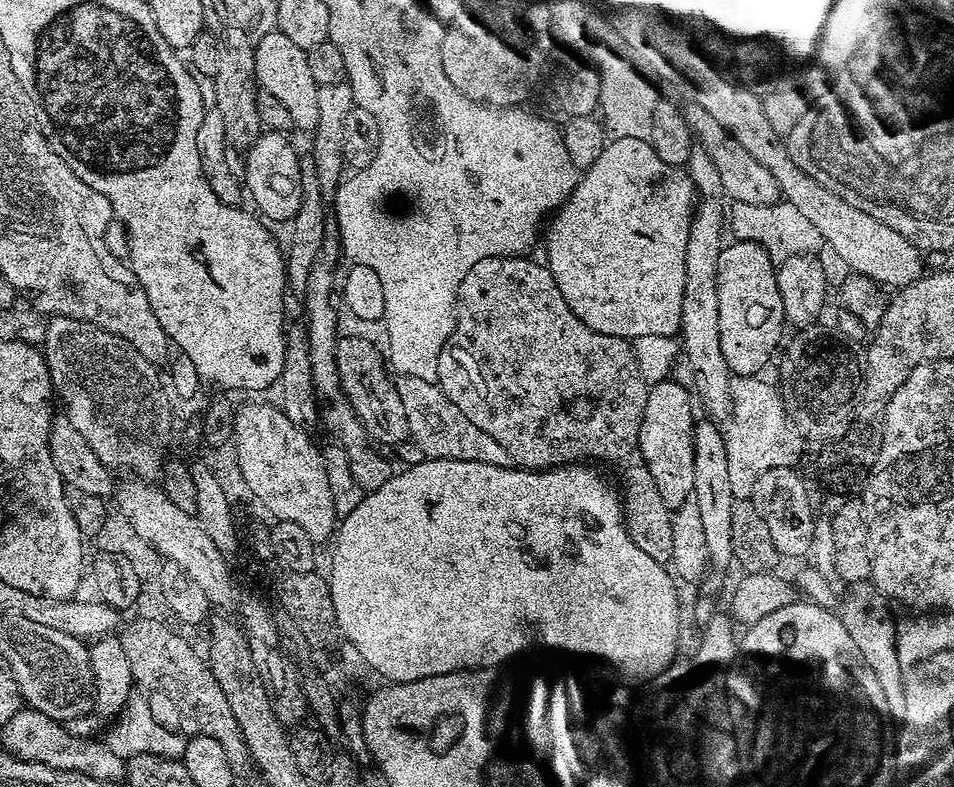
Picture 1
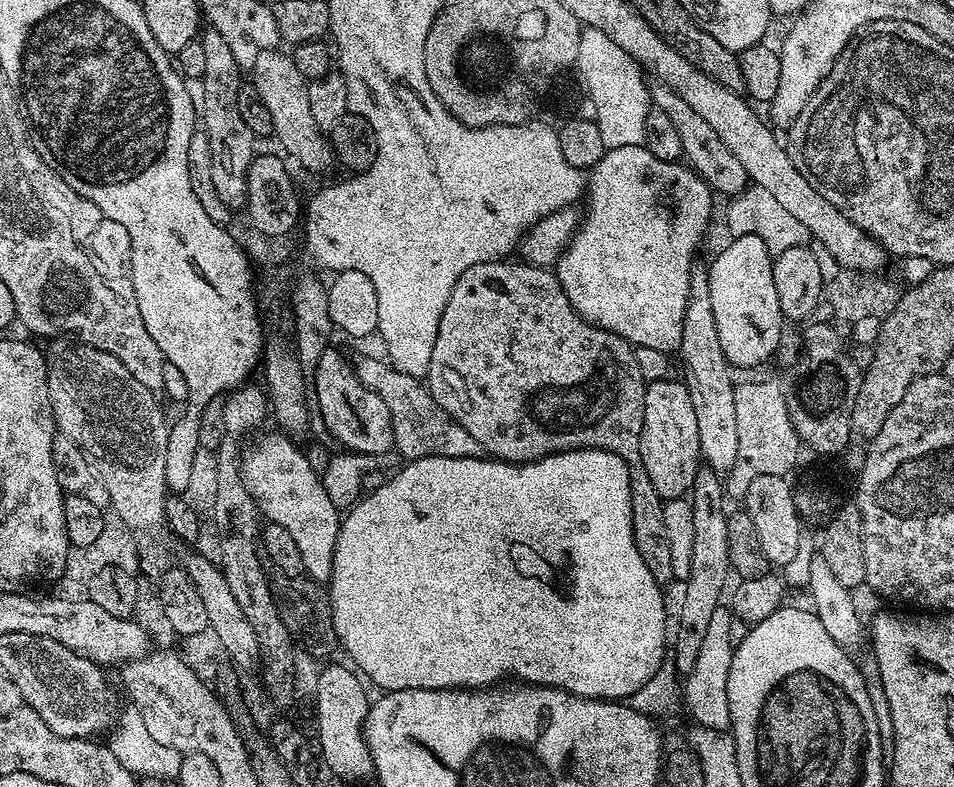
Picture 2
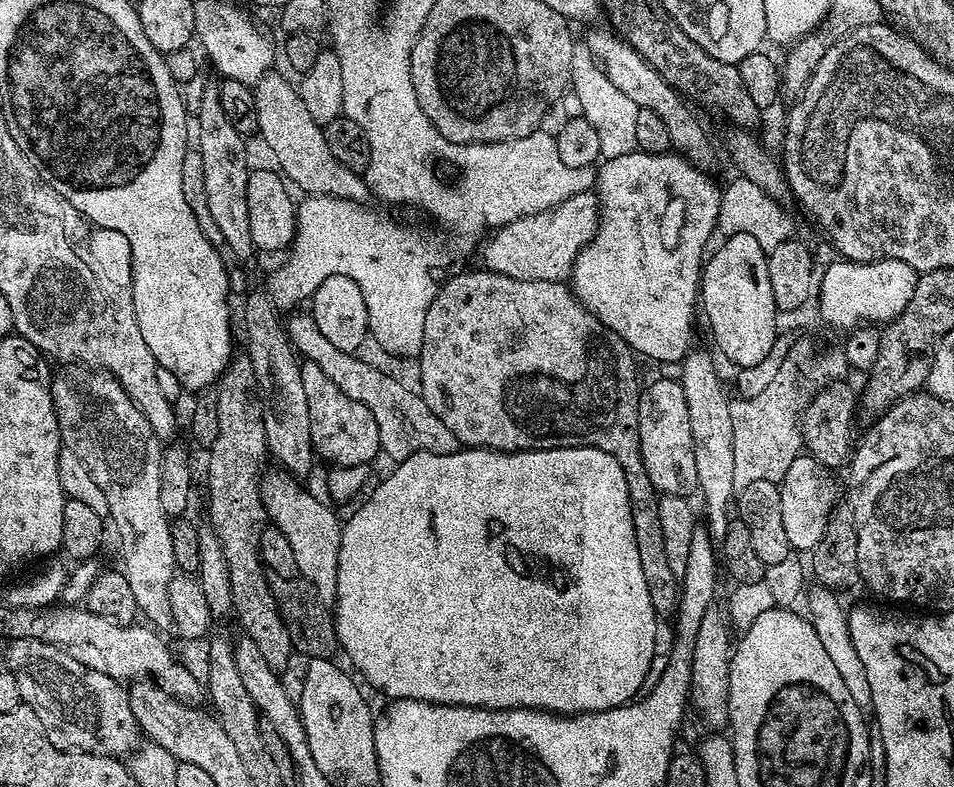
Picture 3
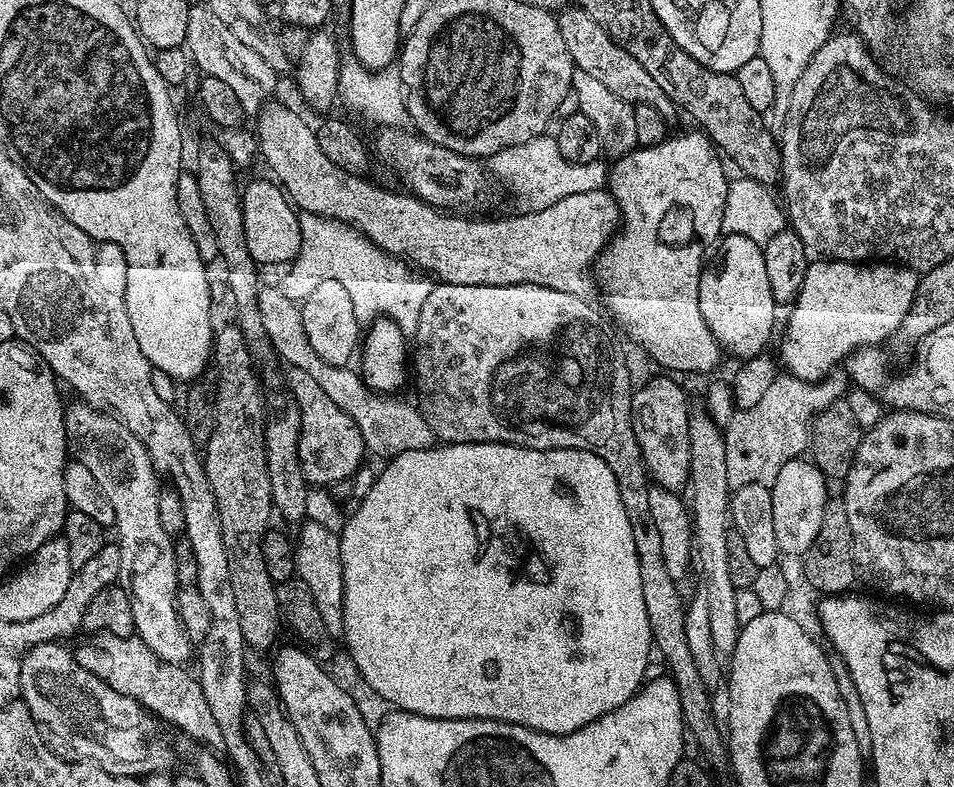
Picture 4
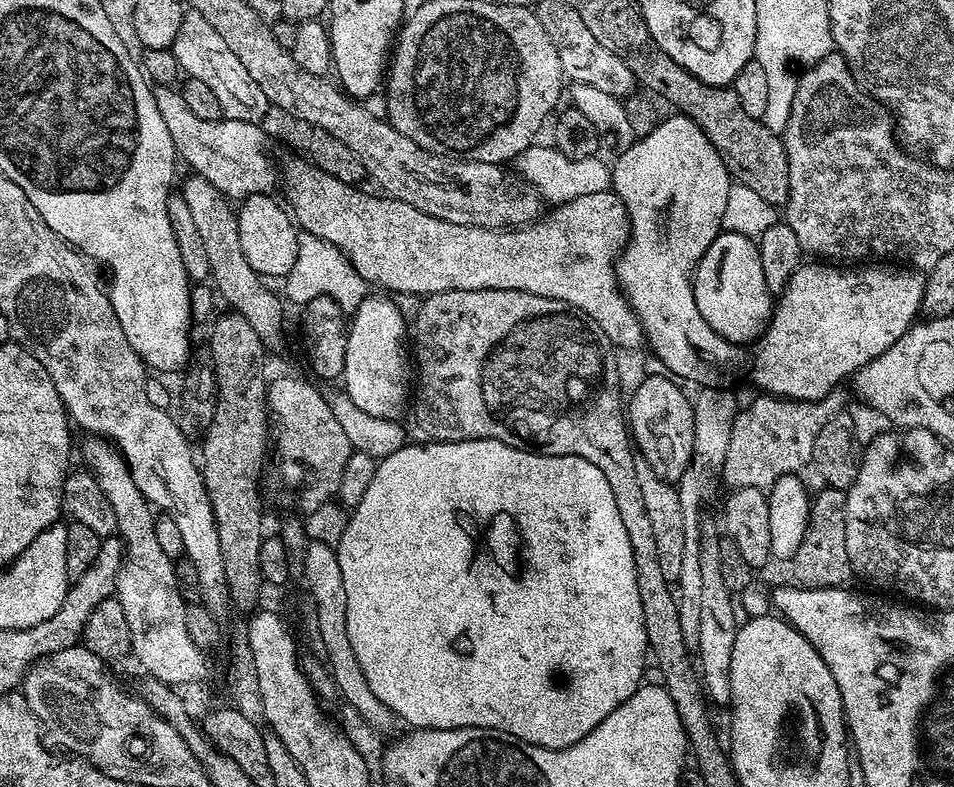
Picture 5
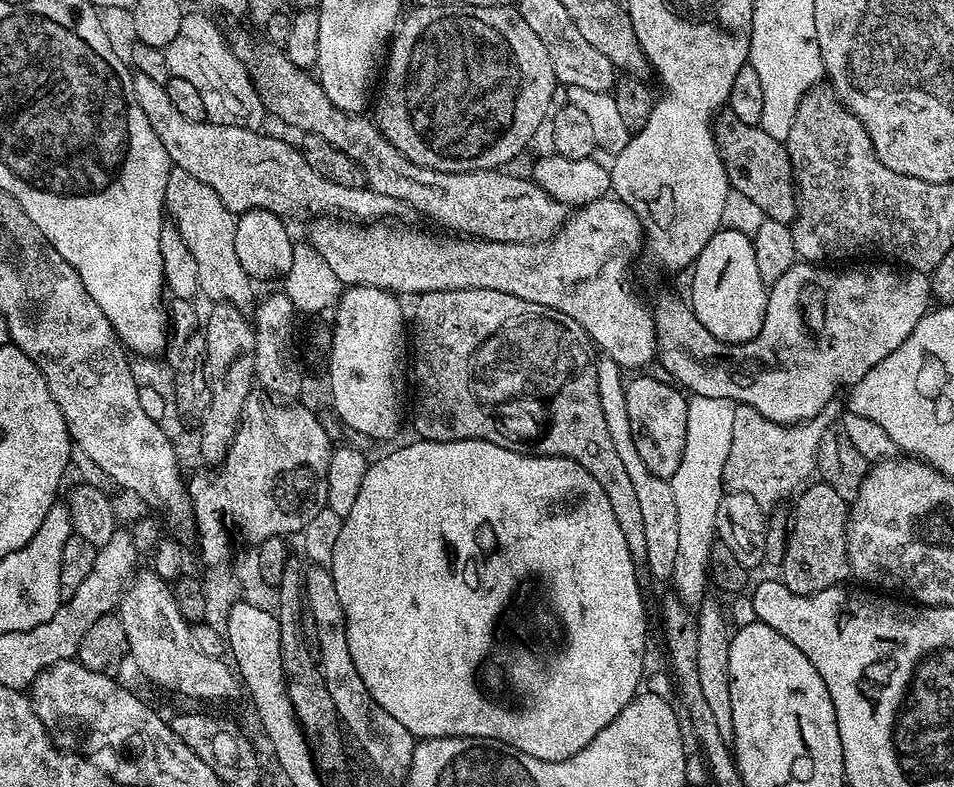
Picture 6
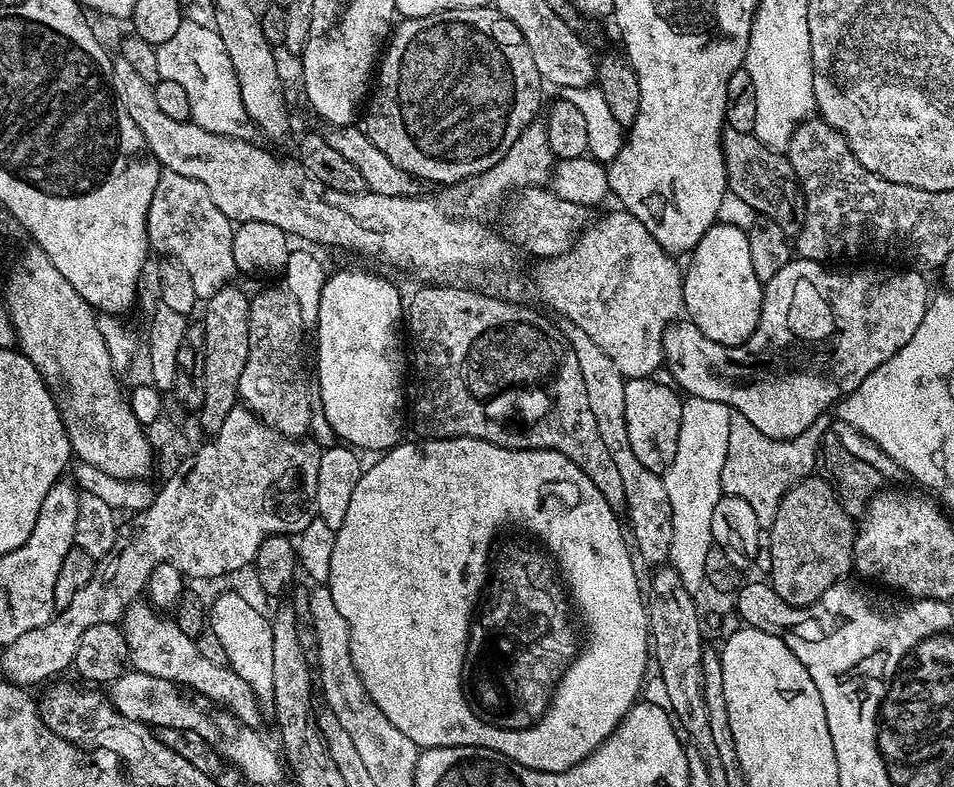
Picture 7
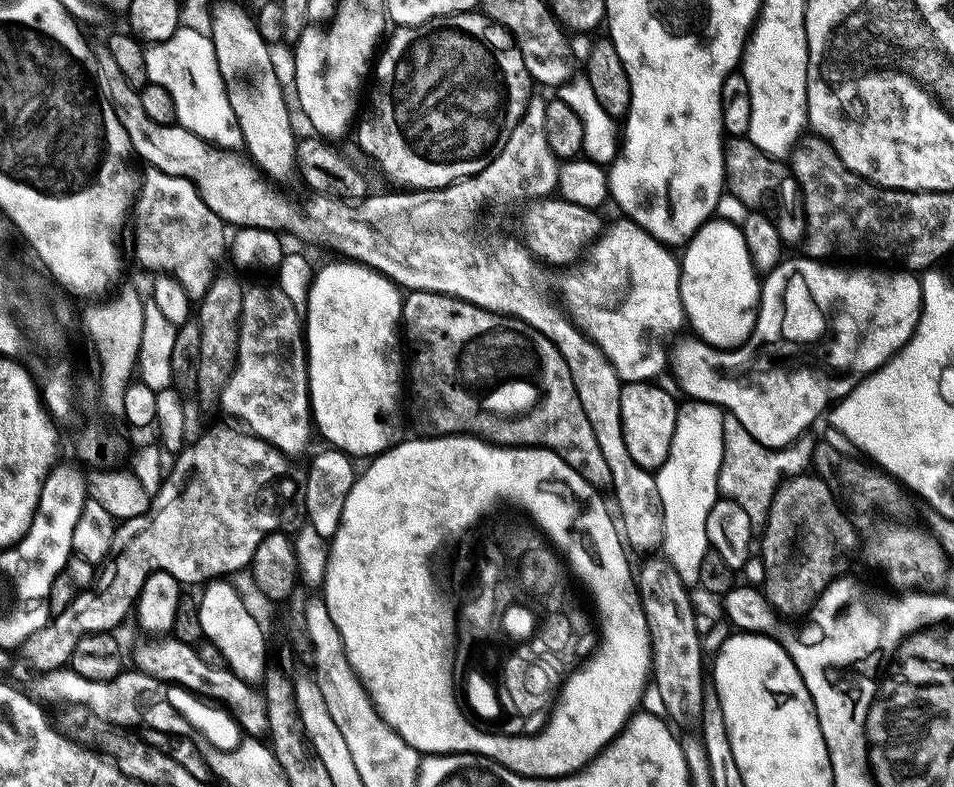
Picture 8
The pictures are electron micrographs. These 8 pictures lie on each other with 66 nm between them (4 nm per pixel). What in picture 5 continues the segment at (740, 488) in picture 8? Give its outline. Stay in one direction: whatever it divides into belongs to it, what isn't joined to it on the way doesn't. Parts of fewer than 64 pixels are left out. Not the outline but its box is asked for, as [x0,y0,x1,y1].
[722,386,848,490]

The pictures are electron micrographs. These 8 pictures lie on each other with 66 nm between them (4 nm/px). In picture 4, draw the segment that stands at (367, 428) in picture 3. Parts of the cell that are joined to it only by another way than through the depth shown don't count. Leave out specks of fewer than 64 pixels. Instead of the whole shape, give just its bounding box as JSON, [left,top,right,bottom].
[286,374,366,486]

